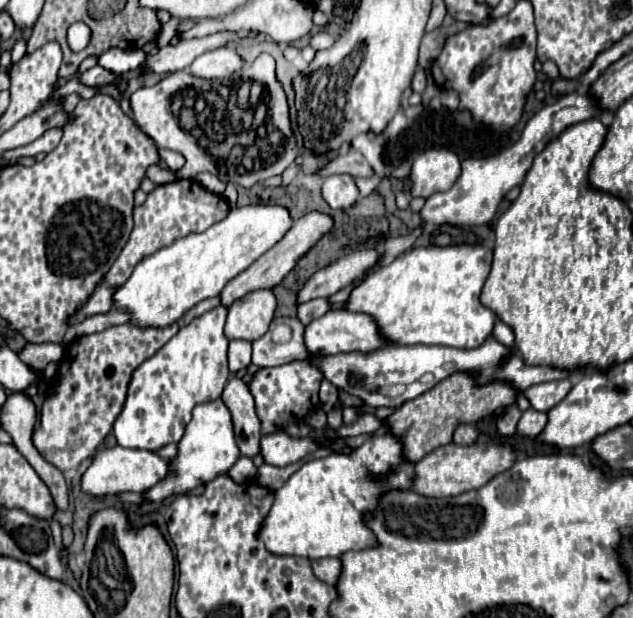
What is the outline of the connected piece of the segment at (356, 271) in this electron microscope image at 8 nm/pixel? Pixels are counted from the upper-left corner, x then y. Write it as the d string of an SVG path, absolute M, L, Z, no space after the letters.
M364 249L348 253L336 261L332 261L328 267L314 273L298 291L296 305L308 303L318 297L332 297L340 289L348 287L354 279L362 277L374 263L378 261L378 251Z

